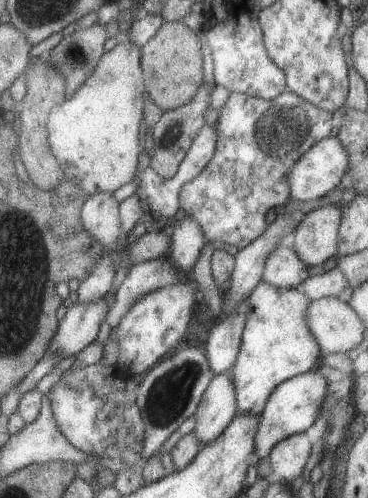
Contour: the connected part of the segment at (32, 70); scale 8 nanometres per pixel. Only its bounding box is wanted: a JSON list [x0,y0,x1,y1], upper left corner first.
[18,58,65,191]

